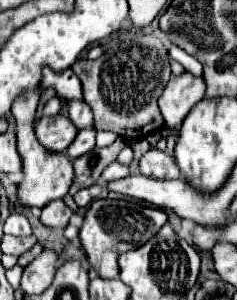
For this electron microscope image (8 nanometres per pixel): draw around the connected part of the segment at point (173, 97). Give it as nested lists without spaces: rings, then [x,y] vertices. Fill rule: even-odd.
[[[189,71],[173,75],[159,99],[159,109],[163,113],[165,125],[167,127],[181,125],[191,107],[203,99],[205,91],[206,84],[203,77],[189,75]]]

